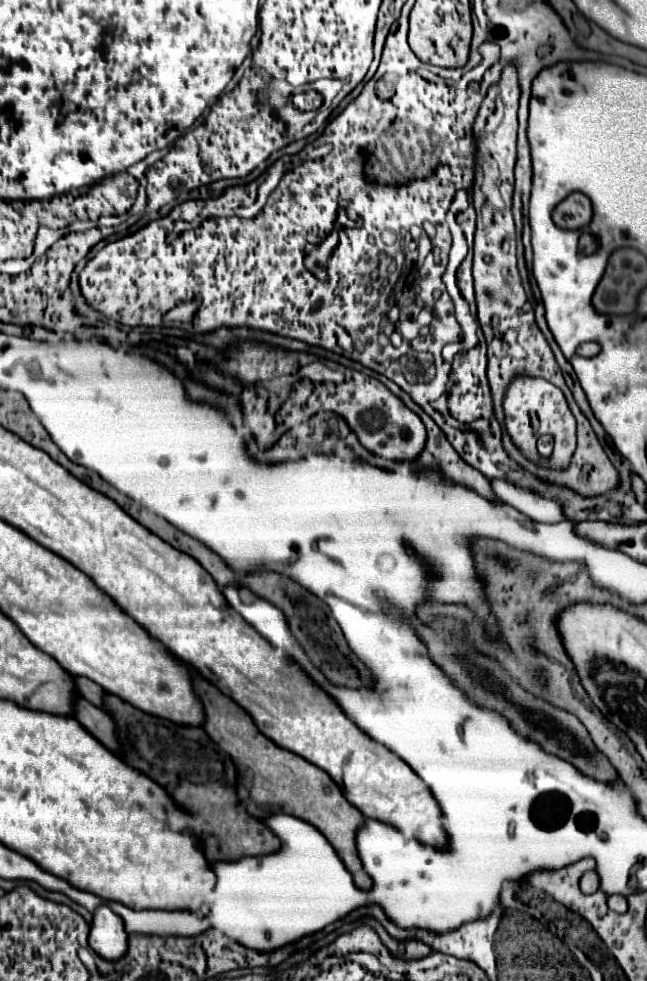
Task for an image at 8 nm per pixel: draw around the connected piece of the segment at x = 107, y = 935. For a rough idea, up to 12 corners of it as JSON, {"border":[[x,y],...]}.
{"border":[[106,904],[94,912],[88,942],[106,960],[126,952],[124,922]]}

